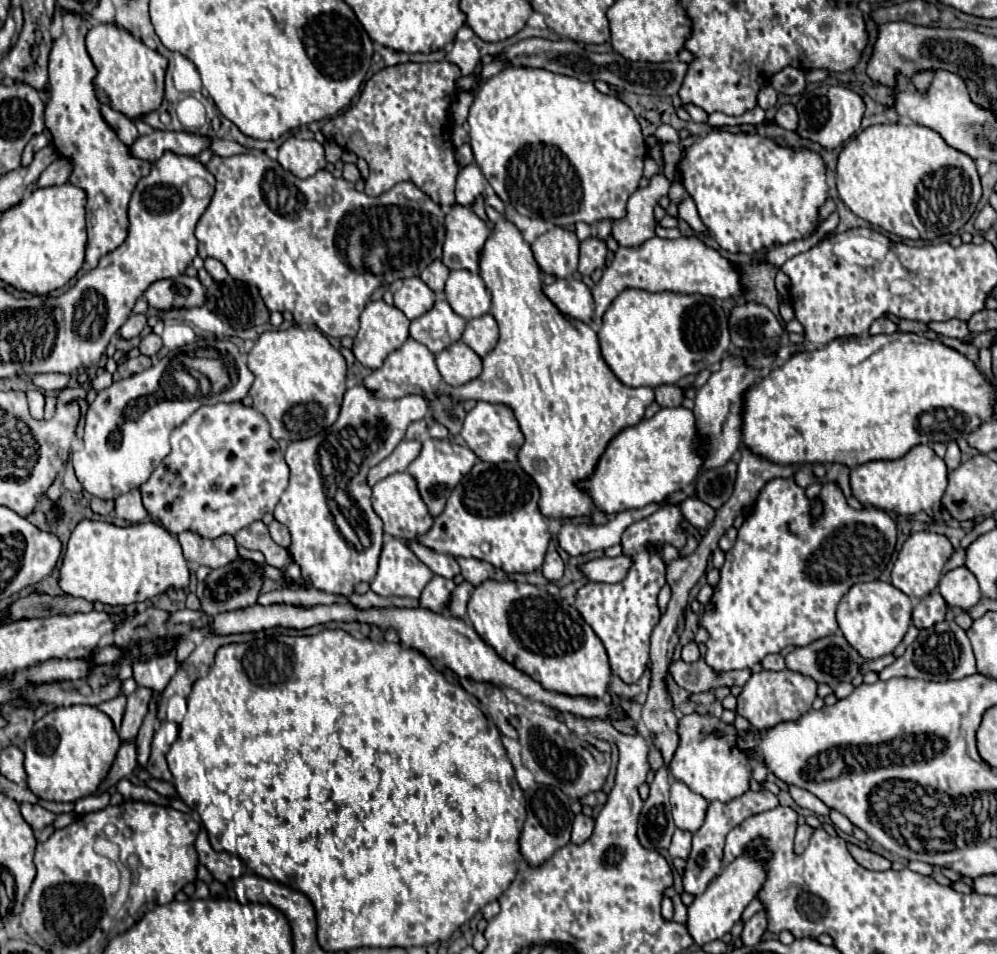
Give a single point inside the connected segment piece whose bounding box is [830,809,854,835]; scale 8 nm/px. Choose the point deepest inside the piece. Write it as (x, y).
(838, 819)

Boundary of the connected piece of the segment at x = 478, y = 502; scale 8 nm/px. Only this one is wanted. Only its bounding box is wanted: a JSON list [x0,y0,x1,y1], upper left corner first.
[418,461,550,573]

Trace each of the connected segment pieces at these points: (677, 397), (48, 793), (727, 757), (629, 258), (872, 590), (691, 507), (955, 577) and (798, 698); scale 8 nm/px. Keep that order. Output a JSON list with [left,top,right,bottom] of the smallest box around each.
[[656,385,682,407],[24,705,120,803],[672,715,750,803],[592,237,742,325],[838,581,912,659],[680,497,714,529],[938,567,980,611],[736,669,818,729]]

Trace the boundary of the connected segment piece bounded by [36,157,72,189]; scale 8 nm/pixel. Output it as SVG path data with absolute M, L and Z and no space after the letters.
M58 157L52 165L48 165L48 169L44 169L44 173L38 177L36 185L38 187L52 187L52 185L64 185L68 181L72 167L68 161L64 161L62 157Z

